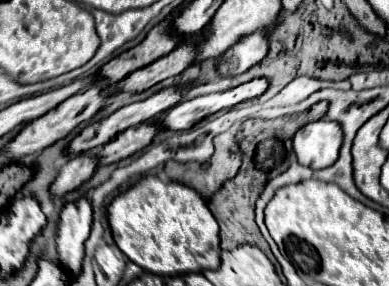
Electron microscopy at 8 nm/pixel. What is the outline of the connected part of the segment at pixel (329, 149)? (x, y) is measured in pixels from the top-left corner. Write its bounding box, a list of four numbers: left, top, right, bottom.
[293,120,343,170]

